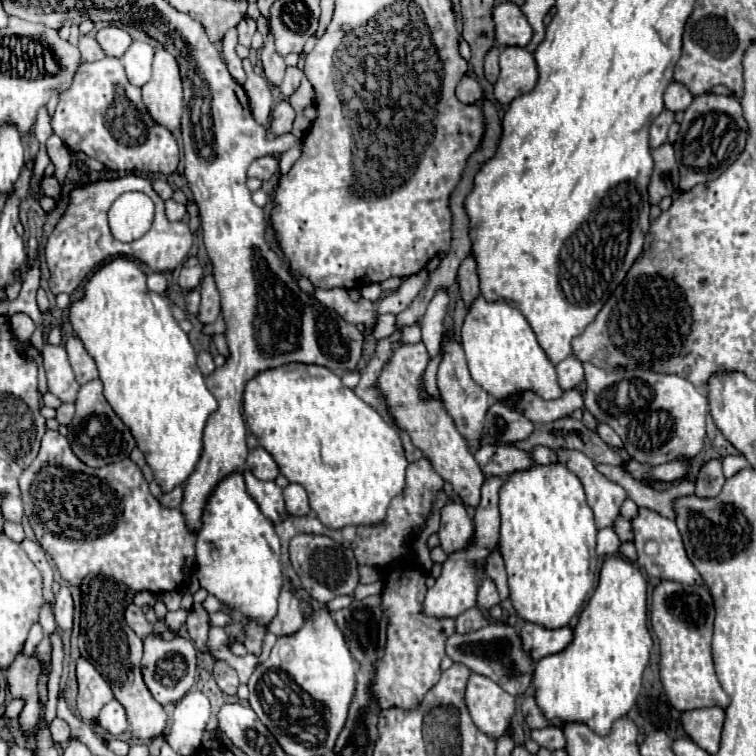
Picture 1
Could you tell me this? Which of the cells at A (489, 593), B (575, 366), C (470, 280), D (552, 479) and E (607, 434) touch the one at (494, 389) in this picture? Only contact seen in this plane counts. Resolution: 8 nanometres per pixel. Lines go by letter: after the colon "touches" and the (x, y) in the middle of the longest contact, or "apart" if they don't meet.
A: apart
B: touches (557, 379)
C: touches (473, 302)
D: apart
E: apart

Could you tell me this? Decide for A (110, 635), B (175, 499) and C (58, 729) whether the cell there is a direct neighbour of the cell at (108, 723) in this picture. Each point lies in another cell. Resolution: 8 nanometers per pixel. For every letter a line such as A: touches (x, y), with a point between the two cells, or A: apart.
A: touches (125, 713)
B: apart
C: apart

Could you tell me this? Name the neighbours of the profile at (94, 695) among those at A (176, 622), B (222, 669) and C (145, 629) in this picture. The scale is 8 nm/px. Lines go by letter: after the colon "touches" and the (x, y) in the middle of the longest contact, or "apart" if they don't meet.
A: apart
B: apart
C: apart

